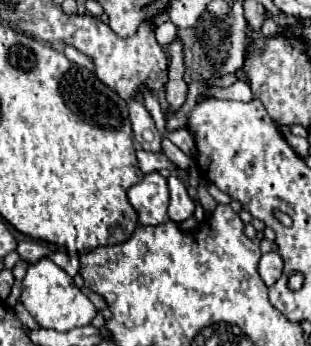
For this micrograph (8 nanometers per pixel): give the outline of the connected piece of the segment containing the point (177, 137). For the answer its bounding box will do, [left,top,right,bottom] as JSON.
[164,128,196,158]

